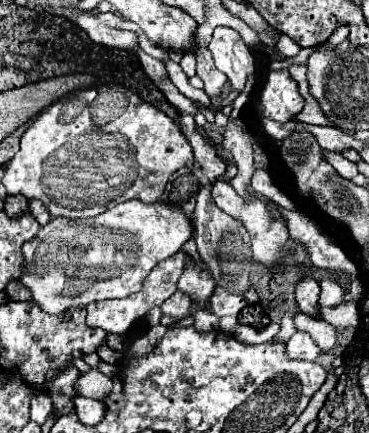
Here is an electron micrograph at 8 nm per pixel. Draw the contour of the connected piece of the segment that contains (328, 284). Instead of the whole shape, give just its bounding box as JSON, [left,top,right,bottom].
[320,278,344,306]

